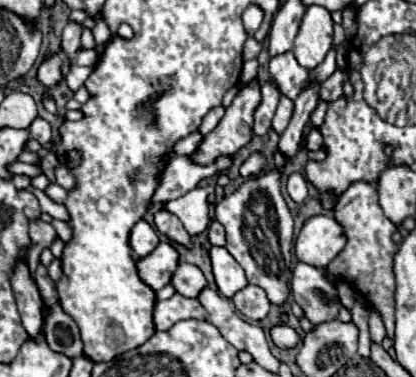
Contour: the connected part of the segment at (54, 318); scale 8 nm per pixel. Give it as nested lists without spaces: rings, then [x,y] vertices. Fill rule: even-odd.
[[[39,263],[39,267],[35,269],[35,283],[39,287],[43,305],[47,315],[43,317],[43,331],[45,331],[45,339],[51,351],[55,353],[63,353],[69,359],[75,359],[79,355],[83,355],[83,341],[79,335],[79,327],[73,321],[73,317],[69,317],[57,297],[57,287],[55,281],[47,275],[47,267]]]

